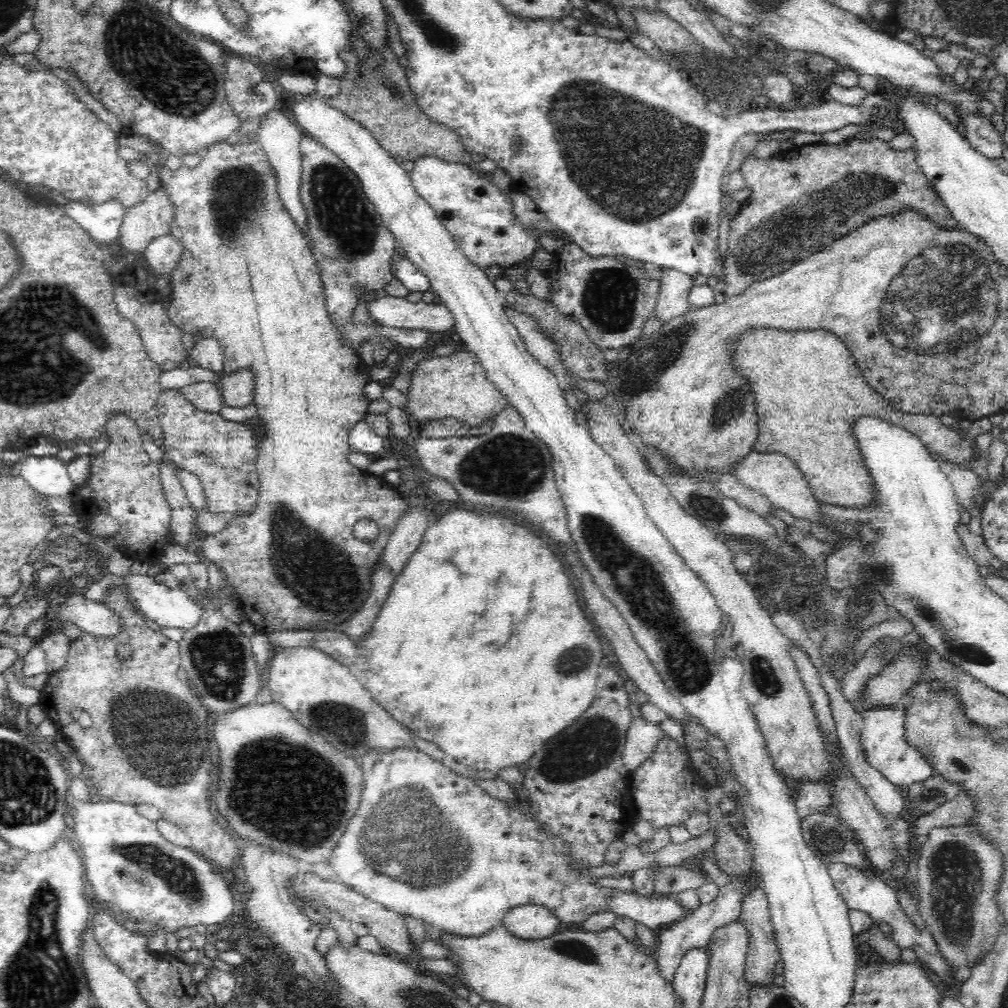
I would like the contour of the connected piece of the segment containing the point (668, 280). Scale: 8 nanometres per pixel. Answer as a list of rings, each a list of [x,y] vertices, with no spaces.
[[[673,268],[661,270],[654,316],[664,324],[677,316],[684,316],[691,309],[688,296],[694,288],[695,276]]]

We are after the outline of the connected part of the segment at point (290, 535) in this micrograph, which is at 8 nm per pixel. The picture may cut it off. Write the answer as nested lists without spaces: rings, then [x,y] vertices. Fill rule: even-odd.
[[[254,137],[247,143],[241,141],[237,144],[228,144],[225,140],[214,140],[200,153],[200,157],[199,164],[192,168],[182,165],[176,170],[170,170],[160,164],[157,158],[155,158],[155,164],[149,166],[155,168],[158,178],[160,178],[160,188],[168,199],[166,203],[168,203],[172,218],[168,222],[167,234],[176,238],[179,246],[178,257],[175,258],[172,272],[169,274],[171,277],[169,282],[171,299],[167,313],[172,325],[182,330],[187,328],[198,330],[203,337],[214,338],[217,341],[222,352],[223,374],[225,376],[238,372],[250,373],[251,403],[256,406],[257,416],[262,422],[260,428],[262,428],[263,439],[256,442],[255,468],[259,477],[259,488],[254,510],[246,517],[231,519],[227,529],[213,535],[206,535],[199,547],[199,555],[208,563],[213,562],[225,571],[227,580],[233,587],[233,600],[256,630],[264,635],[279,629],[304,629],[308,624],[318,624],[318,622],[340,624],[350,614],[357,612],[363,604],[363,600],[368,596],[370,570],[372,570],[376,558],[385,550],[392,524],[402,510],[400,507],[402,501],[400,501],[398,491],[394,491],[394,488],[384,482],[382,477],[376,477],[367,471],[360,471],[348,462],[348,456],[352,452],[349,445],[350,429],[357,422],[364,420],[370,403],[363,395],[363,389],[369,382],[370,367],[365,366],[359,356],[355,356],[355,352],[343,348],[339,340],[335,339],[335,332],[331,331],[331,323],[326,315],[326,309],[324,309],[322,285],[318,279],[318,269],[316,269],[309,240],[289,213],[285,201],[279,196],[274,169],[259,141]],[[362,518],[368,518],[372,522],[376,522],[378,526],[378,536],[372,541],[362,541],[354,537],[354,524]]]

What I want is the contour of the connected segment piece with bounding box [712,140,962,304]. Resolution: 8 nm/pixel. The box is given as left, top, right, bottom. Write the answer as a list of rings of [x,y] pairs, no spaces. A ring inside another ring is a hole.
[[[846,140],[838,145],[809,144],[802,145],[801,147],[795,146],[794,148],[778,152],[775,156],[770,156],[770,158],[758,158],[756,152],[752,151],[748,152],[748,154],[744,154],[744,160],[742,160],[742,164],[737,170],[740,172],[742,180],[744,180],[747,198],[742,202],[741,207],[738,208],[738,214],[730,220],[729,228],[726,228],[726,248],[728,248],[728,251],[726,251],[726,257],[720,264],[720,280],[712,288],[715,302],[718,304],[722,304],[726,299],[732,298],[733,296],[742,294],[742,292],[754,283],[760,283],[763,280],[772,278],[774,275],[786,272],[797,262],[820,252],[824,247],[832,244],[835,240],[844,238],[844,236],[849,235],[852,231],[857,231],[865,227],[874,219],[901,218],[902,215],[905,215],[905,212],[910,211],[914,213],[914,215],[918,215],[918,218],[924,219],[926,223],[934,223],[934,227],[938,227],[940,231],[954,232],[962,230],[959,222],[950,214],[948,207],[938,198],[936,191],[926,182],[922,171],[918,170],[918,165],[914,162],[914,151],[910,149],[903,151],[888,149],[888,145],[882,140],[871,140],[861,143]]]

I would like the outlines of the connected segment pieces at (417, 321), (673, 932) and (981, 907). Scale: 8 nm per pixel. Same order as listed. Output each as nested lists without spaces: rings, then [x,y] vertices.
[[[385,293],[366,304],[370,322],[383,328],[423,329],[433,333],[451,330],[453,315],[446,305],[410,302]]]
[[[724,886],[712,902],[701,904],[688,919],[674,923],[661,932],[658,936],[658,952],[656,952],[654,958],[656,973],[664,980],[664,983],[671,984],[682,958],[686,957],[686,952],[706,947],[718,928],[730,925],[737,920],[740,914],[740,897],[738,897],[740,893],[734,891],[736,889],[735,886]]]
[[[980,821],[959,826],[938,825],[927,830],[927,836],[916,860],[919,900],[917,911],[941,953],[951,966],[958,966],[962,973],[973,968],[994,945],[1003,918],[997,896],[1004,878],[1004,859],[1001,846],[984,833]]]

